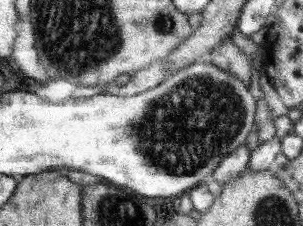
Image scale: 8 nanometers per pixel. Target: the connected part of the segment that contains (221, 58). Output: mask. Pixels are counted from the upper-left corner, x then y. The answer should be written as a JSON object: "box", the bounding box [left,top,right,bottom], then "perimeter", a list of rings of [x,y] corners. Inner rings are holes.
{"box":[210,41,249,82],"perimeter":[[[231,41],[220,43],[210,53],[210,63],[219,67],[223,71],[227,71],[234,75],[235,78],[241,79],[243,82],[249,81],[249,60],[238,50]]]}

